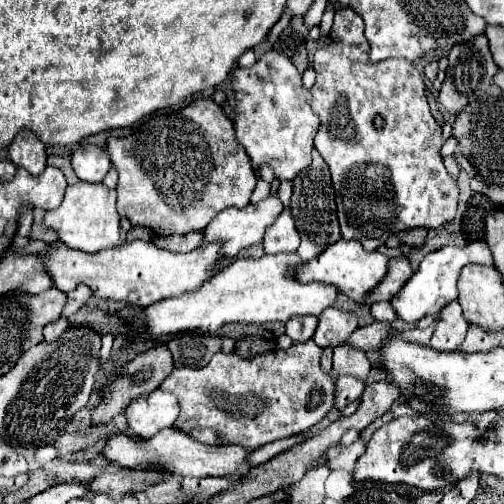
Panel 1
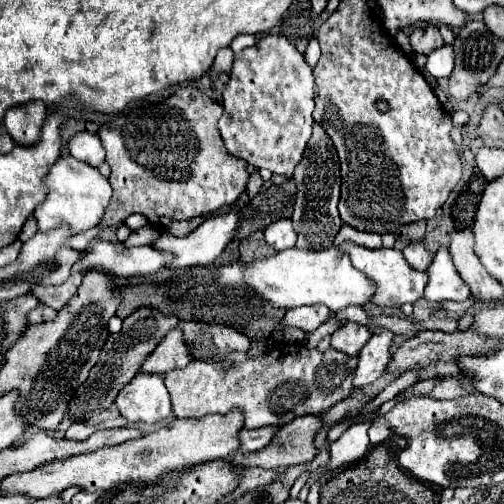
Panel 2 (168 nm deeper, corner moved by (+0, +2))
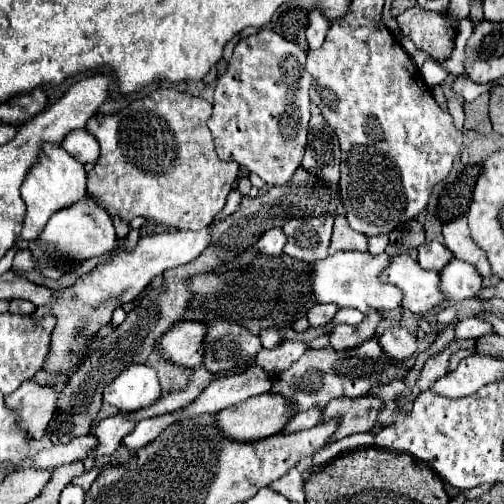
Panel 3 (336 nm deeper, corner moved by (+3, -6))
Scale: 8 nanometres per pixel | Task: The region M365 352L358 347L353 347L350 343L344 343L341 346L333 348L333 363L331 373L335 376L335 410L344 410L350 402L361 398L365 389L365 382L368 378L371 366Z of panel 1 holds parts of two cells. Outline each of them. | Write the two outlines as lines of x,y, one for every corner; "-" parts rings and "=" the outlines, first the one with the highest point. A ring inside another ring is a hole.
350,343
333,348
333,363
331,373
337,375
349,375
358,378
365,383
371,366
365,352
=
349,375
335,376
335,410
344,410
350,402
356,401
363,396
365,383
359,381
358,378
350,377

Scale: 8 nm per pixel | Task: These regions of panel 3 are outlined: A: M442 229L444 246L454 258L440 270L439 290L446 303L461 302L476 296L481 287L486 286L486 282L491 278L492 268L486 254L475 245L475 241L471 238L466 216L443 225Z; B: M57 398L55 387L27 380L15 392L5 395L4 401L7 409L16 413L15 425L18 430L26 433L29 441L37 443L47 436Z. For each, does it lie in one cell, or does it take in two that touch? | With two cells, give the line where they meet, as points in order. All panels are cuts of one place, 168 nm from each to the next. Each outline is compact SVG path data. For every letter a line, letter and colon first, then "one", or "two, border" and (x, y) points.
A: two, border (454, 258), (456, 257), (466, 263), (470, 263), (485, 283)
B: one

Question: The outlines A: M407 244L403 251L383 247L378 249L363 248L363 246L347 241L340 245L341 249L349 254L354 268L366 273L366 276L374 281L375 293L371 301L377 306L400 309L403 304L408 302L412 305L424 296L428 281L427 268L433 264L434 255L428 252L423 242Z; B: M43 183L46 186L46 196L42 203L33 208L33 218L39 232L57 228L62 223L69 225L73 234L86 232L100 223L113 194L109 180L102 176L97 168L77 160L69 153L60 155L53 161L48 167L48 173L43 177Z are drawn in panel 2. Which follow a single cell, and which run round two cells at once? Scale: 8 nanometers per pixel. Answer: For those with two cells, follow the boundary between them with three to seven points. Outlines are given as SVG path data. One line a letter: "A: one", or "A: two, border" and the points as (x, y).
A: two, border (403, 251), (403, 256), (413, 267), (420, 271), (426, 271)
B: one

